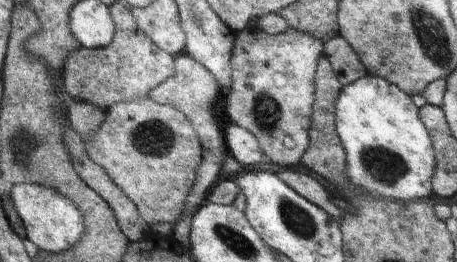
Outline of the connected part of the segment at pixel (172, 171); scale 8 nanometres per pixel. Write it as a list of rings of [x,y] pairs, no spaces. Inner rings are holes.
[[[148,96],[137,101],[113,104],[105,114],[105,120],[98,132],[88,141],[84,141],[88,156],[130,197],[141,218],[149,226],[152,223],[173,225],[183,211],[187,194],[195,181],[196,169],[203,159],[199,138],[190,121],[183,112],[158,104]]]

